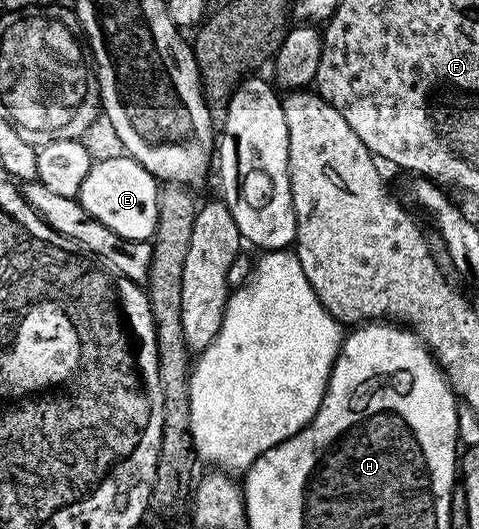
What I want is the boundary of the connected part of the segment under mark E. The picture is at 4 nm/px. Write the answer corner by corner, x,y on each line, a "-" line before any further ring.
118,153
110,159
101,159
98,163
96,160
90,166
87,177
83,177
79,202
88,218
99,221
99,225
105,225
107,229
111,229
111,233
144,243
152,240
157,228
158,194
158,180
147,173
143,165
124,153

